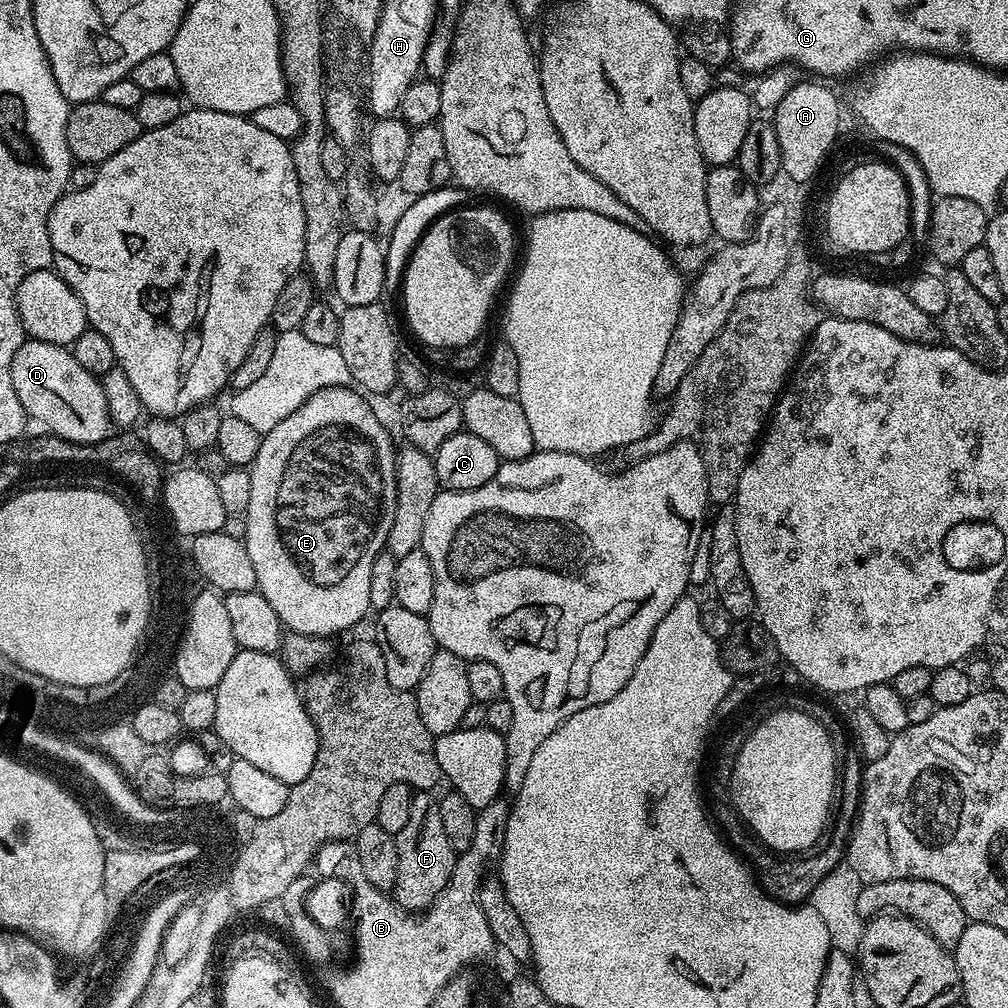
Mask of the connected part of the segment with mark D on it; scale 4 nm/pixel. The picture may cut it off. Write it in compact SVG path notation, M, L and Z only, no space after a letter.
M31 338L25 339L24 345L14 354L14 362L10 366L10 378L14 382L14 394L18 394L18 402L22 402L25 417L45 424L47 431L53 436L61 436L75 444L96 444L110 435L110 421L106 394L100 385L100 377L90 374L90 370L74 358L71 351L63 344L51 344Z

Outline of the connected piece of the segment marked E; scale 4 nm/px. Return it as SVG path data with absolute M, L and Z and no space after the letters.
M326 386L318 390L290 418L282 418L274 430L263 433L258 450L258 458L250 465L250 506L247 510L248 525L246 538L243 540L246 550L250 554L250 562L254 562L256 587L274 606L274 614L278 614L280 623L288 632L297 632L307 636L323 636L336 638L339 632L352 628L364 615L369 615L370 609L370 570L374 566L374 558L385 551L390 525L394 523L394 506L396 505L396 454L397 445L392 445L392 436L388 428L376 417L376 412L363 400L355 387L336 388L340 386Z

